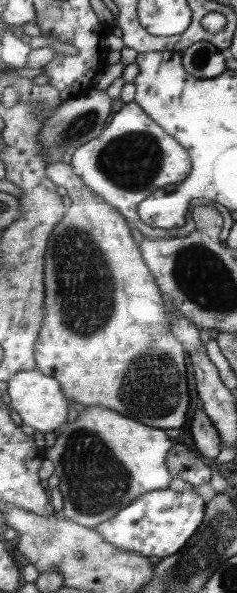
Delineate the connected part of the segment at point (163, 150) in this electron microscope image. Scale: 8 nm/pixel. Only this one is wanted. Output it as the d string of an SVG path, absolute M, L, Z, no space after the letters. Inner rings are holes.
M128 102L110 120L106 129L92 141L86 142L72 154L73 170L82 177L86 186L118 209L126 217L131 228L139 229L145 238L171 239L189 237L196 229L194 219L186 221L184 227L158 229L146 225L139 215L139 207L162 188L182 184L193 172L193 159L190 152L165 128L152 119L141 104Z

